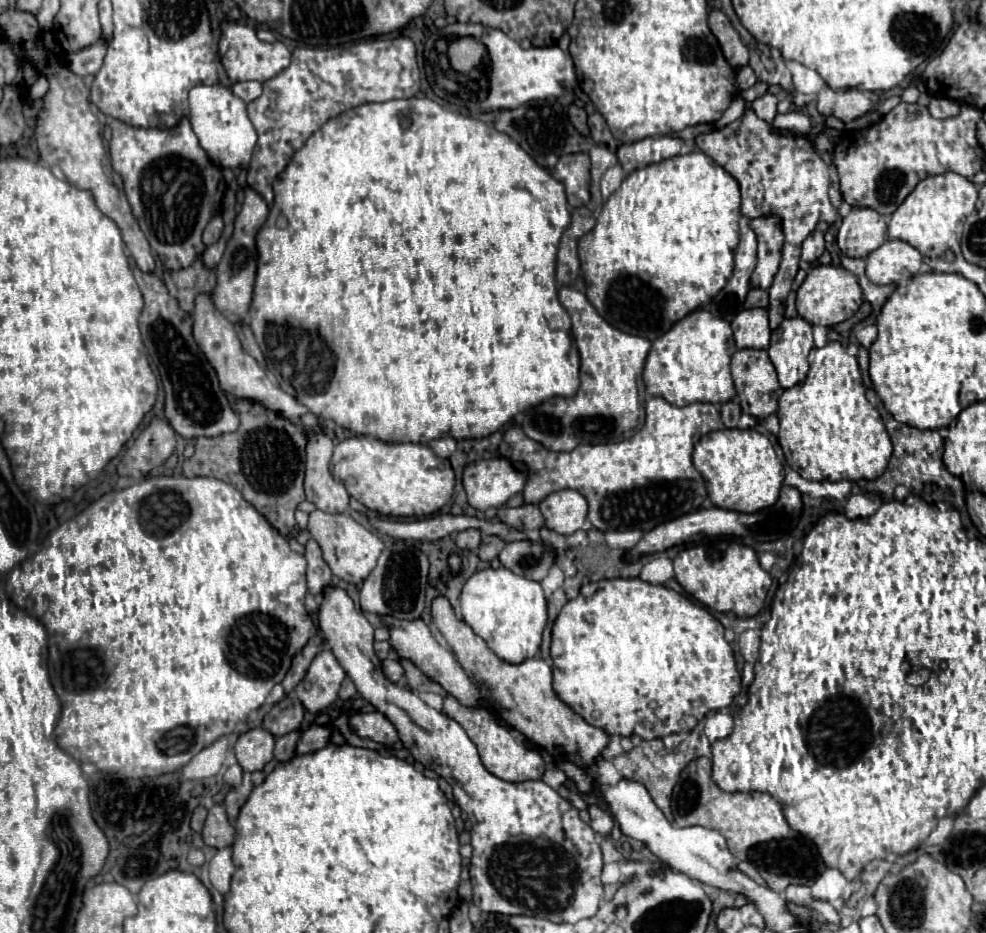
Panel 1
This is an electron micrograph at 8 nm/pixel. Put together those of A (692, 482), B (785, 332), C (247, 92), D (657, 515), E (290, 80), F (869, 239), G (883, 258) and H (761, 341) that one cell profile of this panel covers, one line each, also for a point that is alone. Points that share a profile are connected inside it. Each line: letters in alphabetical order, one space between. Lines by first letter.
A D
B
C
E
F
G
H

